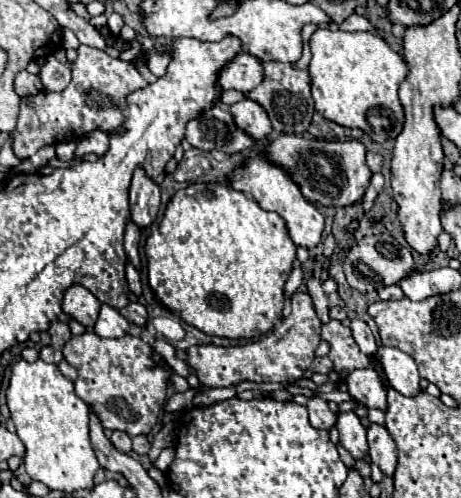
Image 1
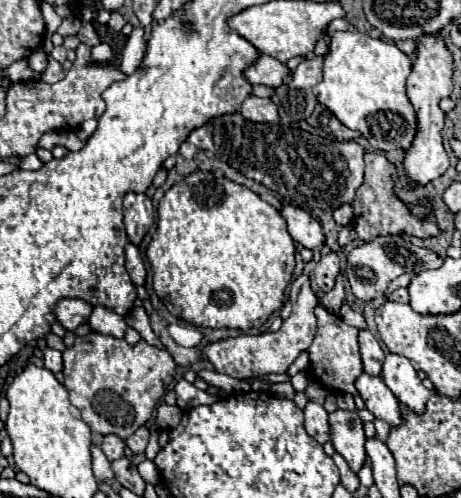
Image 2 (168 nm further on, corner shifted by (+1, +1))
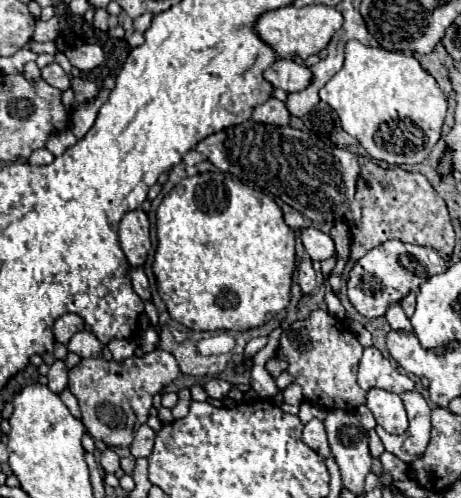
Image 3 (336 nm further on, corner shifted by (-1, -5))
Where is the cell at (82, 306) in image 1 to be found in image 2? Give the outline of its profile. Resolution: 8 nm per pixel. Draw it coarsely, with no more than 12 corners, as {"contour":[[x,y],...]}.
{"contour":[[78,298],[56,304],[58,322],[74,332],[86,324],[92,306]]}

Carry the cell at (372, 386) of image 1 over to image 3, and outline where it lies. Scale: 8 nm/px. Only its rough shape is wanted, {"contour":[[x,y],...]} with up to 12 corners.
{"contour":[[370,388],[366,406],[388,434],[404,434],[408,418],[398,394]]}

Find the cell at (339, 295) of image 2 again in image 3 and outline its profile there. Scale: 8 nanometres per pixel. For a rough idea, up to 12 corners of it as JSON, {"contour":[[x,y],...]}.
{"contour":[[344,222],[334,224],[330,236],[336,244],[336,266],[332,274],[342,276],[350,232]]}

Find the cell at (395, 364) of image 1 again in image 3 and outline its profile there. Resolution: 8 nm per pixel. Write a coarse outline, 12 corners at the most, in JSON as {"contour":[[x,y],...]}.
{"contour":[[416,390],[402,392],[410,428],[395,441],[375,430],[385,450],[410,464],[430,440],[430,406]]}

